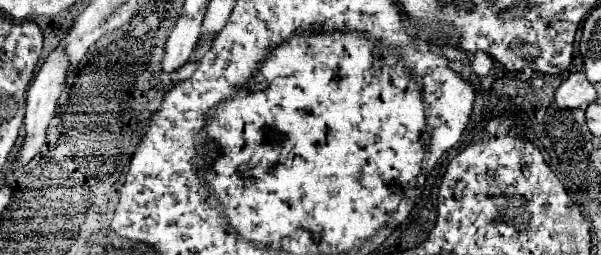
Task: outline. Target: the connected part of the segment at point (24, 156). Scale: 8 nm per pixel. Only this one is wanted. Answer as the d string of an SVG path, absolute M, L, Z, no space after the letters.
M64 40L58 44L58 48L54 52L50 52L44 60L44 64L40 66L32 86L28 88L28 98L26 98L26 118L24 118L24 130L26 130L26 136L24 136L24 144L18 152L18 166L24 166L28 164L42 148L42 144L46 142L46 128L54 116L54 110L56 110L56 100L62 92L62 86L66 82L66 74L68 74L68 54L64 54Z

